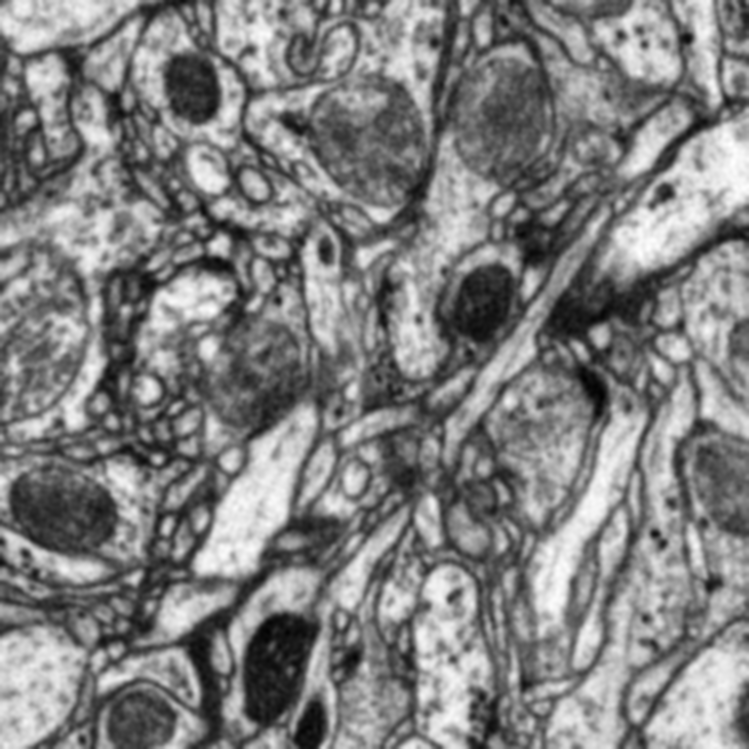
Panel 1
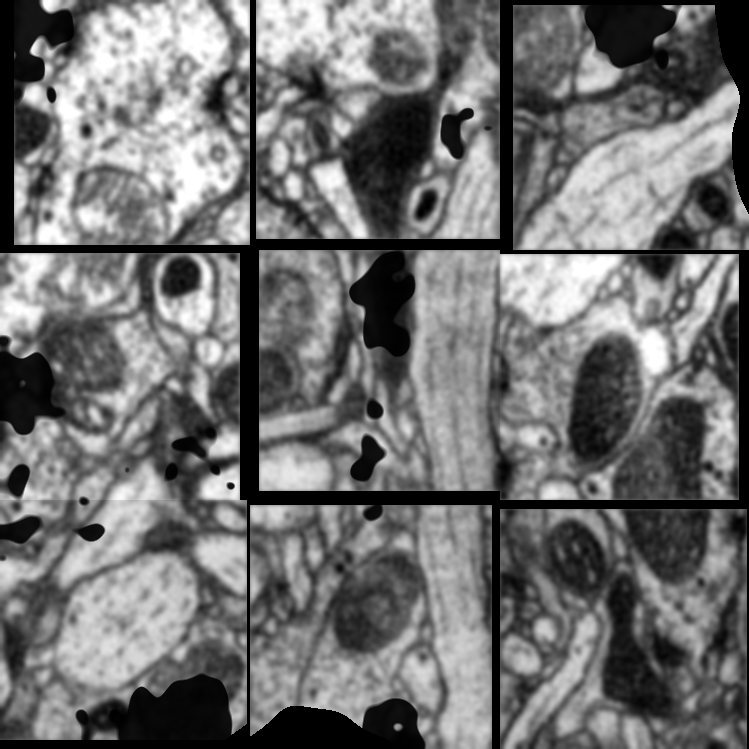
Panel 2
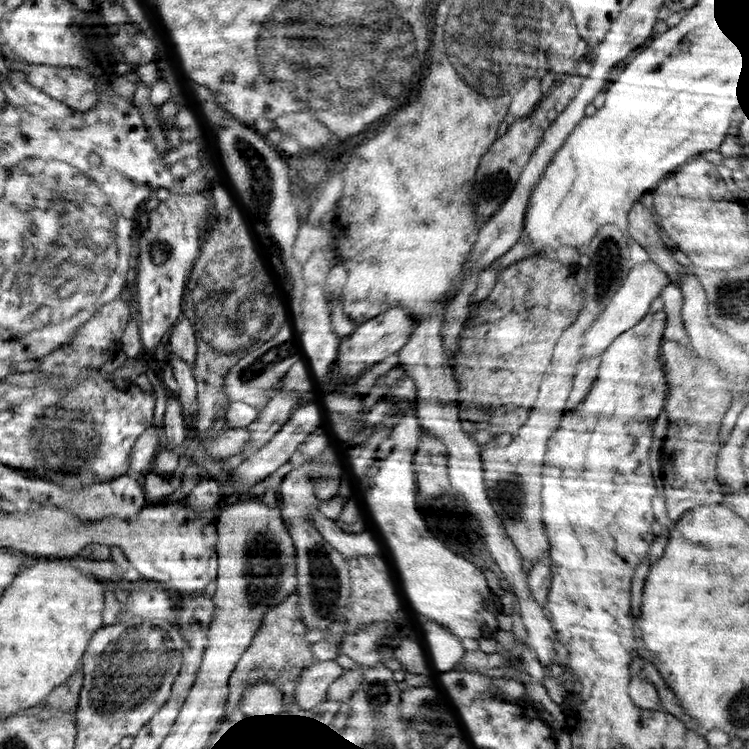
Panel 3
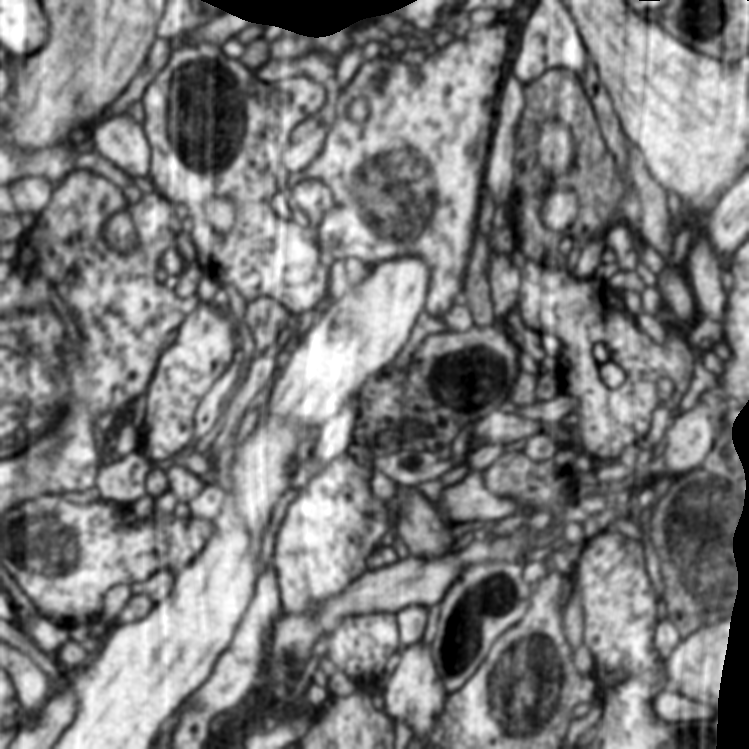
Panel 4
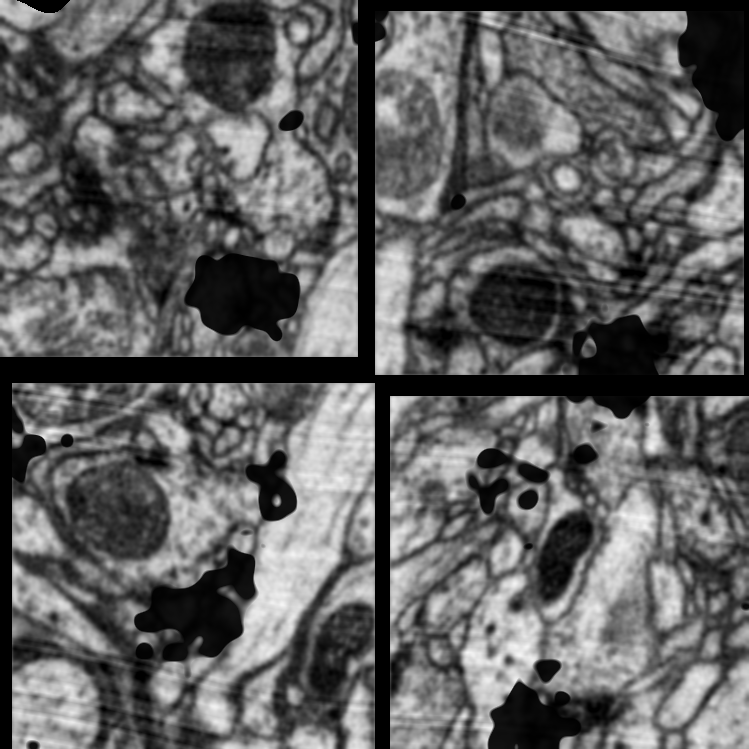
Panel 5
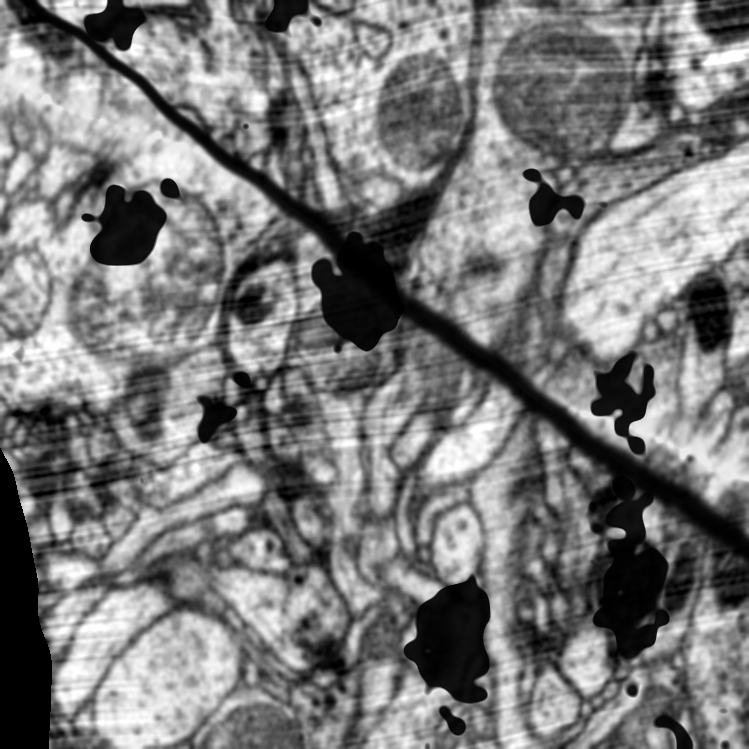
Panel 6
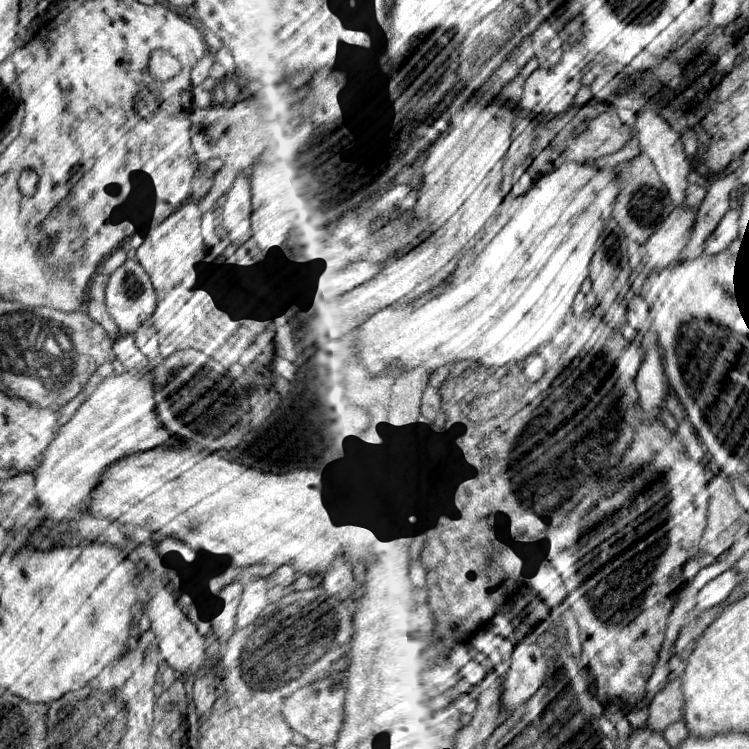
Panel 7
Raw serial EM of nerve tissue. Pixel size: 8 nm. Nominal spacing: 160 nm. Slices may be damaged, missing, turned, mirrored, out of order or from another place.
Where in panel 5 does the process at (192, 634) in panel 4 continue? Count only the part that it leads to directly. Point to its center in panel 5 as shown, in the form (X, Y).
(300, 548)

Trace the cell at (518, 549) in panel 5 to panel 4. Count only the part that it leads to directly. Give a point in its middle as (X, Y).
(413, 623)

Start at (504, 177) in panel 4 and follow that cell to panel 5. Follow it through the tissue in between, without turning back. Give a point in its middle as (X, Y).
(491, 57)

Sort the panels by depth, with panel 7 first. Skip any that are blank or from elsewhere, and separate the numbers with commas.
7, 2, 6, 3, 1, 5, 4

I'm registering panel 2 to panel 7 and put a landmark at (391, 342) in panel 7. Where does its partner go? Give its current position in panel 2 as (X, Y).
(456, 315)

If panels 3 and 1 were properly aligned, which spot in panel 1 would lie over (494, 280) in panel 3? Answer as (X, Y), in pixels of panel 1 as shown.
(503, 378)

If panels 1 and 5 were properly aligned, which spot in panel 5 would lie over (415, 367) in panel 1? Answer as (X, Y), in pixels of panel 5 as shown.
(462, 364)

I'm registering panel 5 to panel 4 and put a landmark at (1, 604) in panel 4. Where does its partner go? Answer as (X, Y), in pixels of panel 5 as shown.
(78, 580)

